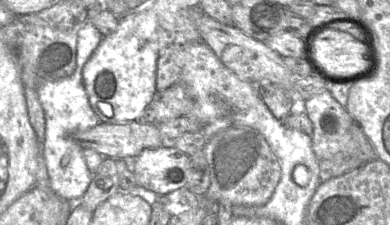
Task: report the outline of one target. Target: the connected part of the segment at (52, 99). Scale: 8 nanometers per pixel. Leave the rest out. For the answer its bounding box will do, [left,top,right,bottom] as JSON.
[38,20,103,202]

